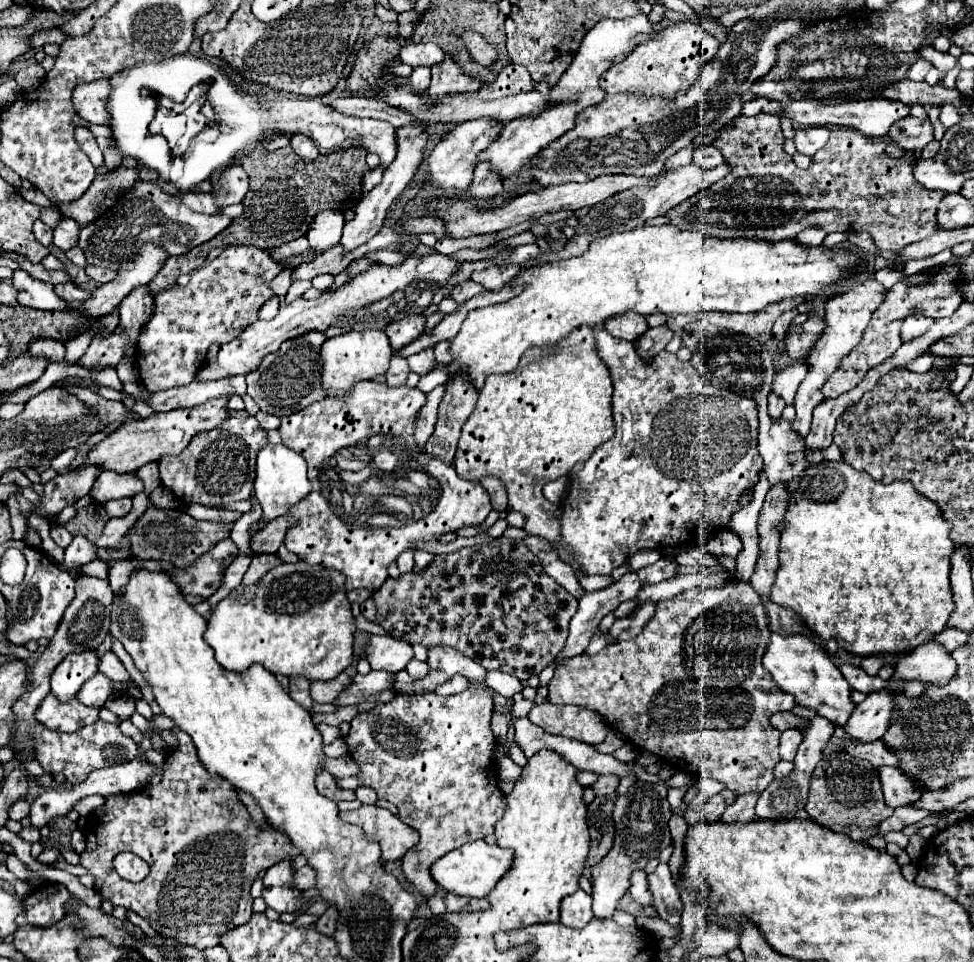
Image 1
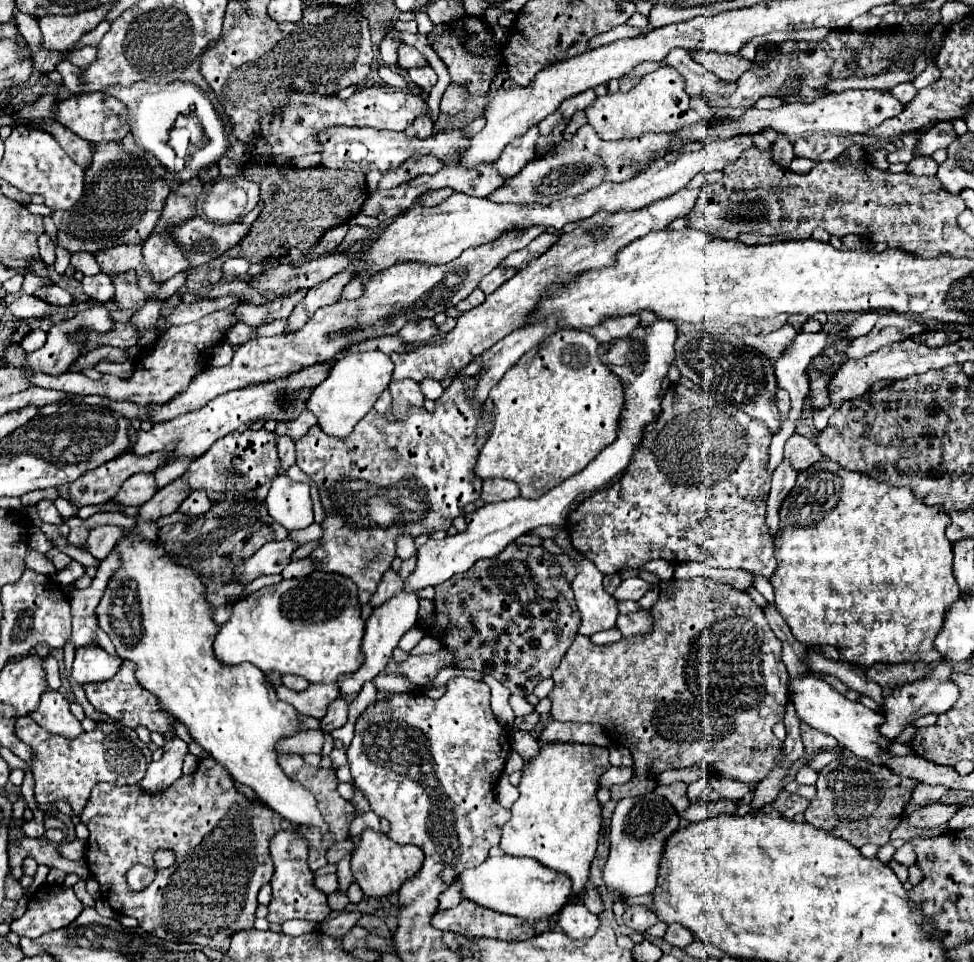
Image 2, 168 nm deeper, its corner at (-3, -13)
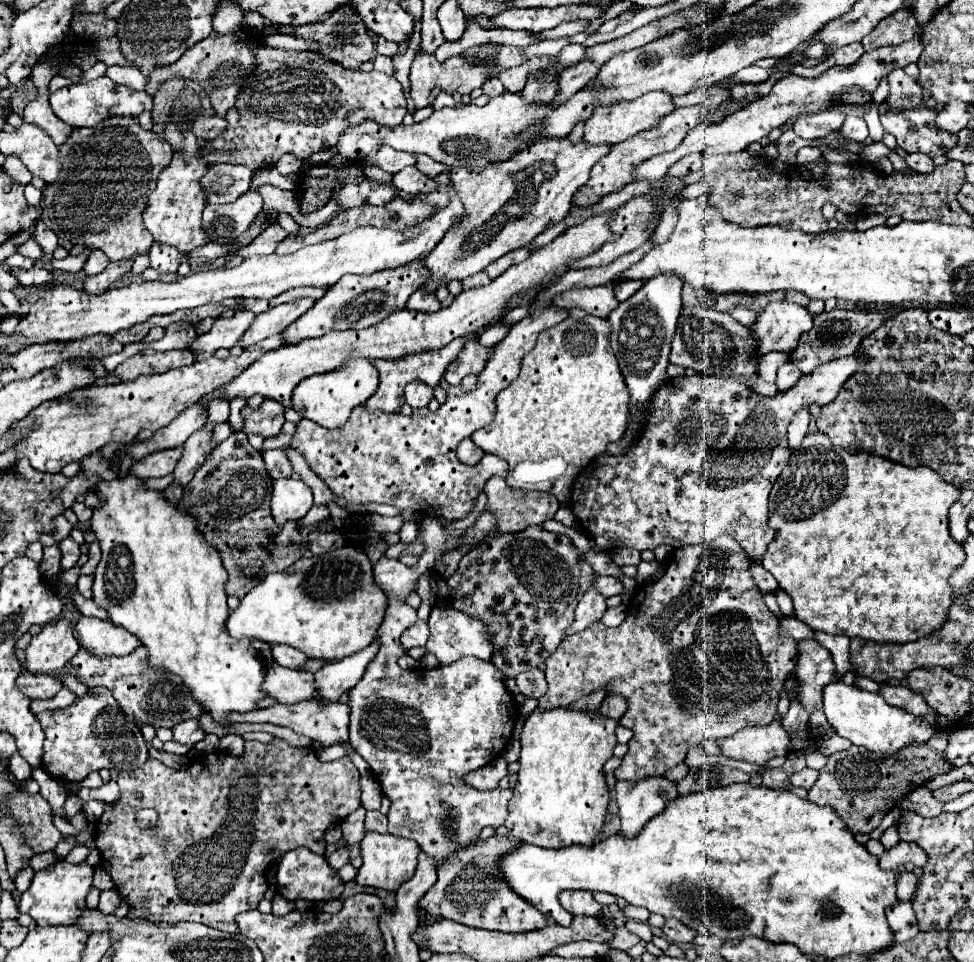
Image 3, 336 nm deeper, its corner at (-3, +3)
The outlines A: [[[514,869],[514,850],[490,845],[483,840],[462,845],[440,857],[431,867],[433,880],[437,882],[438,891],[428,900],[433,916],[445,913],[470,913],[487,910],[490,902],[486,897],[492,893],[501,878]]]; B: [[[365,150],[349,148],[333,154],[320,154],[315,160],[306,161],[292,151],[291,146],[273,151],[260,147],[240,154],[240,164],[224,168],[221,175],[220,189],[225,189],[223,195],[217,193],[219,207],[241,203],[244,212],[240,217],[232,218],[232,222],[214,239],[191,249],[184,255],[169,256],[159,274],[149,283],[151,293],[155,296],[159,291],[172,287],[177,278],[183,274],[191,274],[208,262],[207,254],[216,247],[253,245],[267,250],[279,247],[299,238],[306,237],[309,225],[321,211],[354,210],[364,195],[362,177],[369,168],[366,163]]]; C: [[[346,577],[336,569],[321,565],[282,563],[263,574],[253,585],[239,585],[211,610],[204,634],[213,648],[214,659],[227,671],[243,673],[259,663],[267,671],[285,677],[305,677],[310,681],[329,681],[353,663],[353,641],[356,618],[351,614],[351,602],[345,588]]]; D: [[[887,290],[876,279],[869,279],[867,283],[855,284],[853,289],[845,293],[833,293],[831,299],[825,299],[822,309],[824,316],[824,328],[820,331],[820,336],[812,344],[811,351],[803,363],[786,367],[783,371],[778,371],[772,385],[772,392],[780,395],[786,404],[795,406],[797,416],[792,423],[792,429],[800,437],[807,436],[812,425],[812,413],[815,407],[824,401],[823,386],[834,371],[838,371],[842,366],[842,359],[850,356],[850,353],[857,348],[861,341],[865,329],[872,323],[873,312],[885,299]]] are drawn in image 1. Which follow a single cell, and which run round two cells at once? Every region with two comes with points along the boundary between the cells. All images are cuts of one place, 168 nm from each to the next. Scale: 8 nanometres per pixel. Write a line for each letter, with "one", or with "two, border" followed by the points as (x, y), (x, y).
A: two, border (438, 888), (442, 887), (454, 894), (485, 898)
B: two, border (240, 164), (249, 179), (248, 188), (243, 200)
C: one
D: two, border (804, 362), (805, 373), (794, 392), (793, 402)

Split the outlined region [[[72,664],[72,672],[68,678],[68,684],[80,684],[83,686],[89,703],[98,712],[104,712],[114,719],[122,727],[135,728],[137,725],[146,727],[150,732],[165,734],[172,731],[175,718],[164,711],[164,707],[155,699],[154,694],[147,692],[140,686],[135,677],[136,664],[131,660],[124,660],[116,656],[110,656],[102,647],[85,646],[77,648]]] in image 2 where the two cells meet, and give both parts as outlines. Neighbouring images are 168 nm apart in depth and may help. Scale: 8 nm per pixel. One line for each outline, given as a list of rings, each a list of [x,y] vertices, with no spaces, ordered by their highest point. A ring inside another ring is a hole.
[[[85,646],[77,648],[72,664],[72,672],[68,678],[68,684],[80,684],[83,686],[88,683],[98,684],[105,680],[110,680],[118,673],[122,665],[122,658],[110,656],[102,647]]]
[[[124,660],[118,673],[98,684],[88,683],[84,685],[84,692],[89,700],[89,703],[94,706],[98,712],[104,712],[110,718],[114,719],[122,727],[135,728],[137,725],[146,727],[150,732],[158,732],[165,734],[172,731],[172,724],[175,723],[175,718],[171,714],[164,711],[164,707],[155,699],[154,694],[147,692],[146,689],[140,686],[135,677],[136,664],[131,660]]]

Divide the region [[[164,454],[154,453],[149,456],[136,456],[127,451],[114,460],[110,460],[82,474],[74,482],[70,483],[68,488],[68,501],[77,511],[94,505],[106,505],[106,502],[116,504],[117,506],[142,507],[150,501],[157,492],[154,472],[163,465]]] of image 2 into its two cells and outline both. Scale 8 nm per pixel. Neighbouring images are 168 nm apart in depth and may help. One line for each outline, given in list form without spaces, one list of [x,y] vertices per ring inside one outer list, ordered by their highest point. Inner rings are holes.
[[[127,451],[114,460],[110,460],[82,474],[74,482],[70,483],[68,488],[68,501],[70,501],[71,506],[74,506],[74,509],[77,511],[80,508],[85,508],[88,506],[94,505],[106,505],[106,502],[109,502],[111,498],[119,491],[122,483],[138,473],[154,473],[155,470],[163,465],[164,463],[164,454],[163,453],[154,453],[149,456],[136,456],[131,454],[131,451]]]
[[[138,473],[127,478],[119,491],[111,498],[111,504],[117,506],[142,507],[157,492],[157,484],[153,473]]]

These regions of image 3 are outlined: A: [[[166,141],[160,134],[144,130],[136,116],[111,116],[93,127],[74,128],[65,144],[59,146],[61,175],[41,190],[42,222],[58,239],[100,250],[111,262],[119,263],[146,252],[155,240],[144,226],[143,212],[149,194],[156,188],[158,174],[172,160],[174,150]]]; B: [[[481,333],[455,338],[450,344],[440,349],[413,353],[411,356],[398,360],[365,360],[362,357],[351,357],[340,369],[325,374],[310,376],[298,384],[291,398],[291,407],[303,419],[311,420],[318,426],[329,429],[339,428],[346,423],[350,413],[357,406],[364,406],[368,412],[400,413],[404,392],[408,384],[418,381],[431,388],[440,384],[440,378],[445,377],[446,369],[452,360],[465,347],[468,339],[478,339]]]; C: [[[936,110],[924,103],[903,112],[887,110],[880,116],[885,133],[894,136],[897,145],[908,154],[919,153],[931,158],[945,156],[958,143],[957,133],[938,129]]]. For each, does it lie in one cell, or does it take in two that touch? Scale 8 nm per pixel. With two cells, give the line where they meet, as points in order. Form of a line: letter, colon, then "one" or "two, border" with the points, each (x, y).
A: one
B: two, border (373, 361), (372, 365), (378, 374), (378, 385), (363, 405)
C: one

